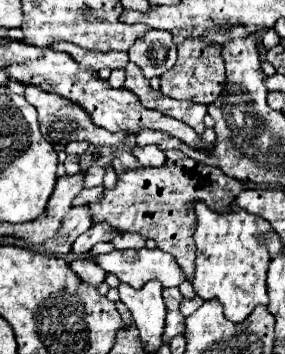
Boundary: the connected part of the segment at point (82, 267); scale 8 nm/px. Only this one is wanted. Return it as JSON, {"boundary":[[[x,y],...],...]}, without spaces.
{"boundary":[[[74,260],[70,264],[70,268],[80,276],[82,282],[86,282],[90,286],[98,286],[106,278],[106,272],[100,266],[96,266],[92,260]]]}

